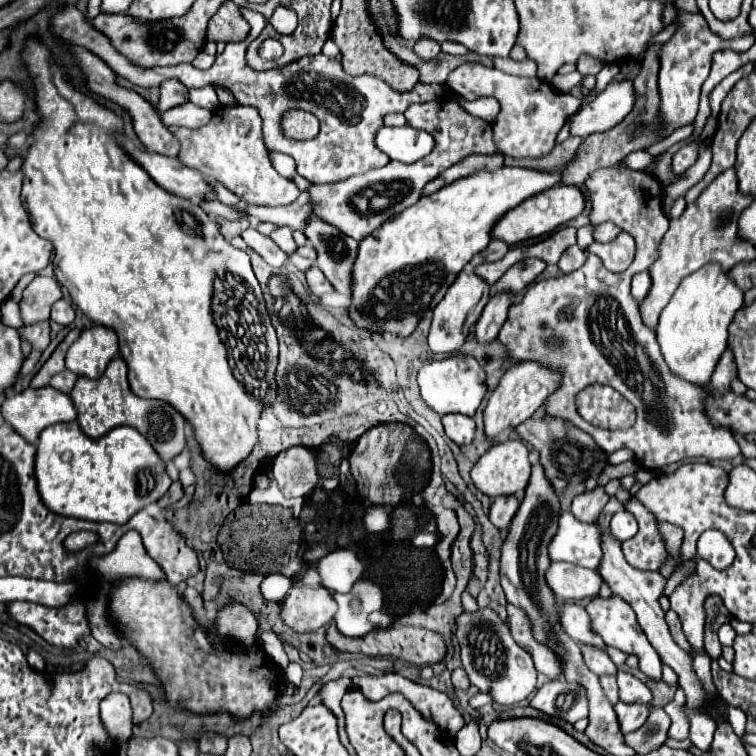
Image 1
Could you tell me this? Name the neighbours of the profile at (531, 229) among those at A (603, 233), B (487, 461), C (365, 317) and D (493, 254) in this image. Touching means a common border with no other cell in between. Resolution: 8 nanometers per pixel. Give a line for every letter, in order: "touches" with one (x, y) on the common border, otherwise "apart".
A: apart
B: apart
C: touches (520, 205)
D: touches (501, 240)

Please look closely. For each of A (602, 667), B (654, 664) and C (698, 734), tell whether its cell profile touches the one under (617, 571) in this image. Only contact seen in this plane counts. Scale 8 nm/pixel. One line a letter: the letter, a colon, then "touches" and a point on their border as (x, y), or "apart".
A: apart
B: touches (639, 625)
C: touches (694, 708)

